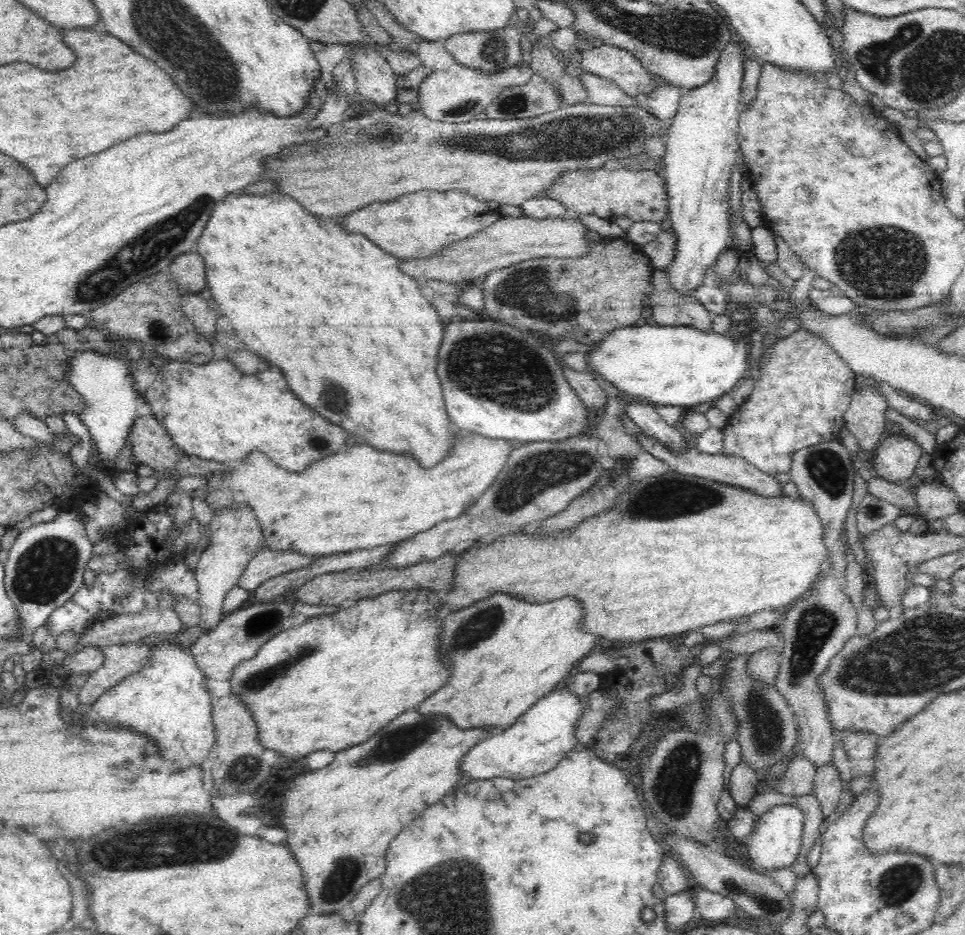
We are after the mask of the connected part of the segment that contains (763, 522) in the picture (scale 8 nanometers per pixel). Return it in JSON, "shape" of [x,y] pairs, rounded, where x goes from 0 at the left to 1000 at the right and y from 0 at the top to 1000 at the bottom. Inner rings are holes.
{"shape":[[[701,504],[690,505],[684,509],[675,509],[665,514],[656,516],[653,522],[645,526],[640,533],[642,537],[636,539],[634,548],[622,550],[622,552],[611,552],[605,558],[601,558],[597,565],[582,567],[579,571],[552,571],[547,568],[544,571],[543,566],[537,566],[536,569],[517,572],[514,579],[501,580],[494,578],[493,582],[481,590],[475,599],[474,607],[470,610],[470,624],[468,631],[464,631],[464,637],[454,646],[454,652],[460,645],[466,645],[469,652],[477,652],[481,649],[491,646],[493,643],[506,640],[512,634],[524,634],[533,636],[545,644],[563,645],[570,644],[583,637],[597,639],[603,648],[605,648],[605,661],[603,661],[603,671],[611,678],[618,678],[626,681],[631,688],[644,688],[655,686],[667,686],[682,681],[691,681],[692,679],[705,680],[713,674],[719,674],[728,670],[736,670],[742,665],[754,664],[767,659],[774,661],[778,657],[806,650],[818,650],[817,646],[827,643],[841,625],[850,618],[852,603],[858,602],[858,585],[854,581],[854,561],[846,549],[846,542],[839,534],[830,530],[815,530],[806,527],[804,530],[794,532],[785,529],[769,521],[742,516],[722,509],[713,509],[702,506]]]}

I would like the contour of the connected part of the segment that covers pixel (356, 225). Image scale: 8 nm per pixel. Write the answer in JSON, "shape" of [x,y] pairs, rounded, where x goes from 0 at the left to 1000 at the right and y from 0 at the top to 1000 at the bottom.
{"shape":[[[473,202],[462,205],[435,203],[402,216],[385,216],[349,235],[356,243],[356,247],[375,250],[402,272],[416,278],[425,278],[452,274],[458,265],[487,255],[497,246],[504,246],[520,231],[517,224],[506,220],[506,215]]]}

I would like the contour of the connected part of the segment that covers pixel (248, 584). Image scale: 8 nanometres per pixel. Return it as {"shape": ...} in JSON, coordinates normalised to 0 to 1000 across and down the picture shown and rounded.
{"shape":[[[276,586],[263,594],[263,597],[259,597],[255,610],[251,612],[249,620],[247,620],[247,627],[249,630],[257,632],[265,631],[272,622],[290,616],[290,614],[303,612],[303,610],[317,607],[332,596],[332,594],[321,596],[307,590]]]}

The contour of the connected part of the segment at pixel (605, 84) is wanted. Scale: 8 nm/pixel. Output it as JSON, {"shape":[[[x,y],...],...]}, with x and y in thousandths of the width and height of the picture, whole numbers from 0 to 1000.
{"shape":[[[605,76],[598,82],[607,93],[610,109],[628,113],[655,113],[662,111],[658,104],[651,103],[651,101],[633,86]]]}

